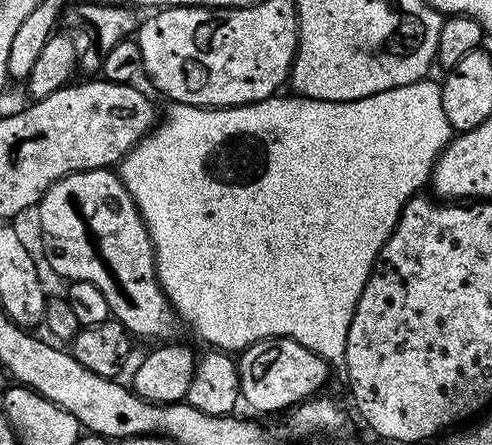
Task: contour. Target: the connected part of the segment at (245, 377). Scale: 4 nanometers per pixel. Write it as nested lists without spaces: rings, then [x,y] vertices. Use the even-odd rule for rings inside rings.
[[[268,337],[240,350],[236,358],[241,401],[257,413],[281,413],[320,394],[328,379],[330,362],[315,355],[307,347],[286,337]]]

